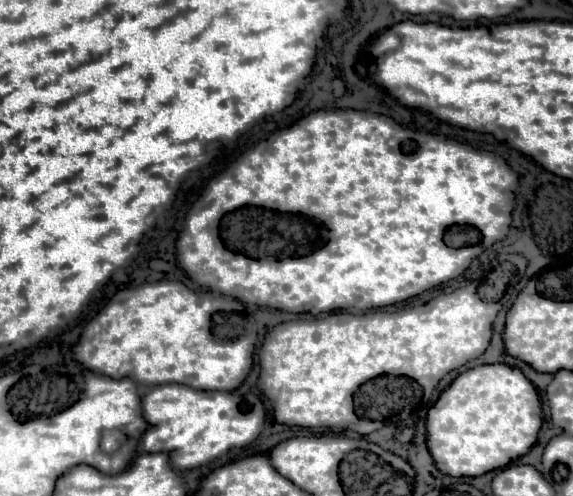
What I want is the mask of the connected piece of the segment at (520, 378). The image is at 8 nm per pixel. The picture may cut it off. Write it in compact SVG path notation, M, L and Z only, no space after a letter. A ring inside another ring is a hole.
M484 364L462 372L426 416L426 444L436 468L448 476L482 476L526 454L542 426L536 388L518 368Z

